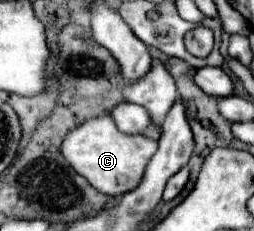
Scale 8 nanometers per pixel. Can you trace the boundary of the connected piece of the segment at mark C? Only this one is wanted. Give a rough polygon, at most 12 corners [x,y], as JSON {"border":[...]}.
{"border":[[112,116],[68,132],[62,156],[96,190],[124,196],[158,144]]}

